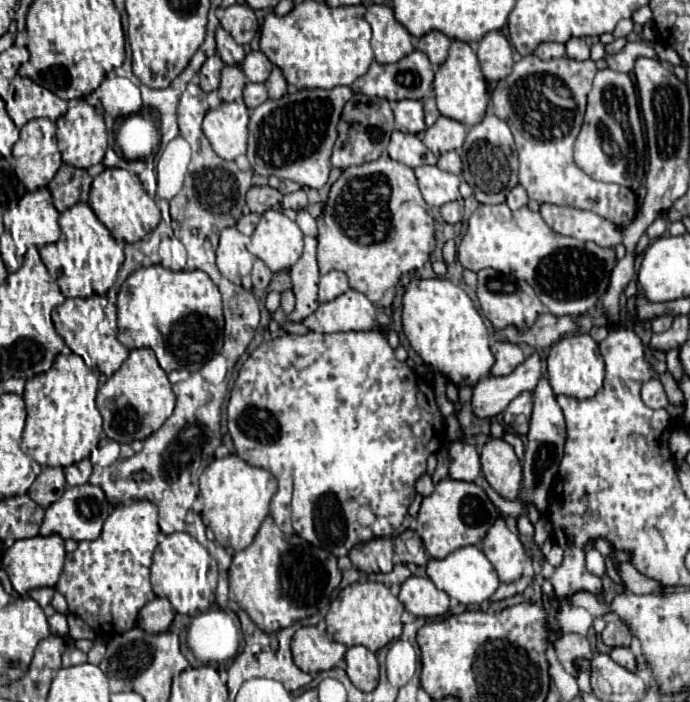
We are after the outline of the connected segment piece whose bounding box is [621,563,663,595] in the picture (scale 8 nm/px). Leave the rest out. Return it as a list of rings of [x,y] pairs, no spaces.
[[[621,563],[621,577],[625,581],[625,587],[631,593],[645,595],[645,593],[661,593],[663,591],[663,585],[659,581],[653,581],[651,577],[637,573],[637,569],[631,563]]]

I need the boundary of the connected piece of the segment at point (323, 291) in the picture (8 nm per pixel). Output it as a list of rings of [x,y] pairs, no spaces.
[[[329,271],[327,275],[321,277],[319,281],[319,303],[333,301],[341,293],[349,291],[349,279],[345,277],[343,271]]]

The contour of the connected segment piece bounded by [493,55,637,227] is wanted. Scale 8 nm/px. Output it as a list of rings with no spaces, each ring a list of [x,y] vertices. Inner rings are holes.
[[[527,55],[515,63],[511,75],[503,79],[505,91],[493,93],[493,105],[495,115],[509,125],[515,137],[519,183],[525,187],[529,199],[587,209],[613,221],[617,227],[623,227],[637,215],[637,195],[627,187],[591,179],[573,161],[573,143],[583,123],[585,99],[595,75],[593,65],[591,59],[575,61],[561,57],[541,61],[535,55]]]

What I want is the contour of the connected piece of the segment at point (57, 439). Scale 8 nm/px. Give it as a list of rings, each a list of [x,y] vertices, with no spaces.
[[[75,353],[59,355],[47,373],[29,379],[25,385],[27,423],[21,449],[43,467],[69,467],[89,457],[103,435],[101,413],[95,407],[97,389],[99,371],[87,367]]]

